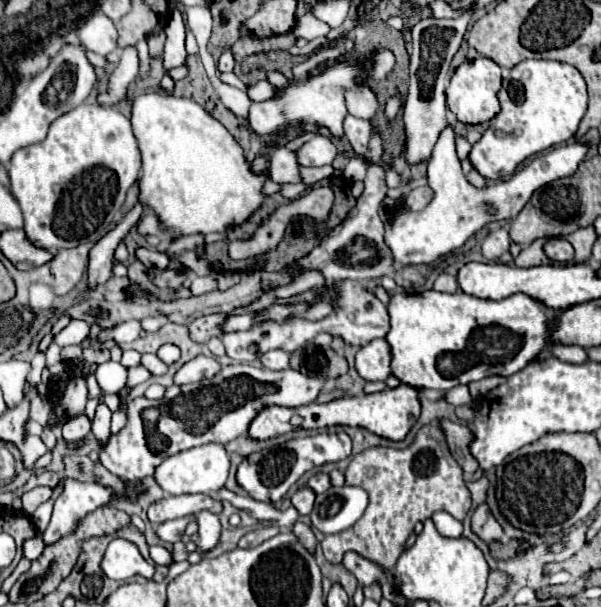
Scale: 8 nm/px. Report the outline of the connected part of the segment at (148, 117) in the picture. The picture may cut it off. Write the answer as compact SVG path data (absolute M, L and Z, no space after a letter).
M165 91L139 95L133 101L131 123L143 159L139 201L147 203L157 213L165 231L171 231L173 235L207 235L213 231L227 231L233 225L243 223L255 209L261 207L261 187L267 175L251 173L251 165L245 161L243 149L237 145L233 135L195 101L173 97Z

